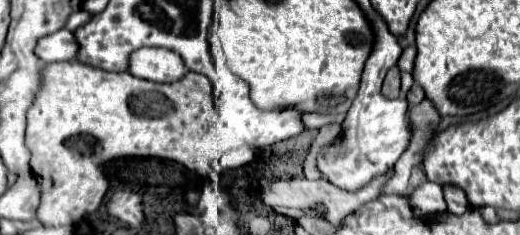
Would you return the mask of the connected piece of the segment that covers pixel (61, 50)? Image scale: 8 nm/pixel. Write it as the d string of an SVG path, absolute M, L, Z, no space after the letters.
M59 30L55 34L41 38L35 52L45 62L75 60L77 58L77 40L73 38L73 32Z

